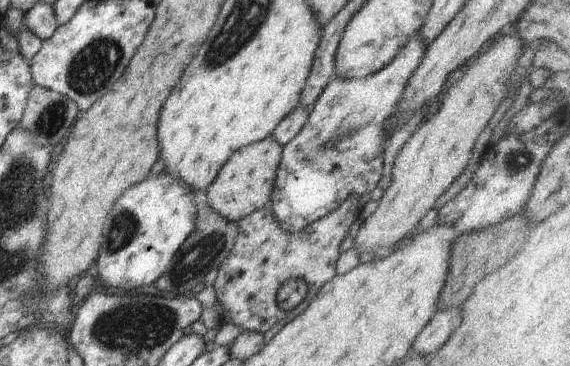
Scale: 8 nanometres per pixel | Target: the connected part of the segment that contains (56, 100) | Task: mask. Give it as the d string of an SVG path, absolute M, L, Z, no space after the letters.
M34 84L19 128L30 130L38 146L54 148L72 132L76 116L78 108L70 98Z

